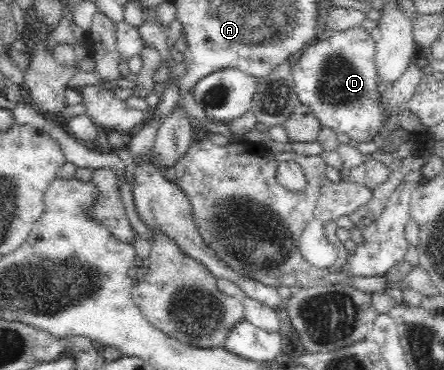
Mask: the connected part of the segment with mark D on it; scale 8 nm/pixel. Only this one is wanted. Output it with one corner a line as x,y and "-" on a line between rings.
361,25
339,32
332,31
301,51
291,64
293,80
301,103
306,104
323,126
329,126
336,133
349,136
351,142
374,140
381,122
385,120
385,109
381,107
381,88
376,72
376,42

